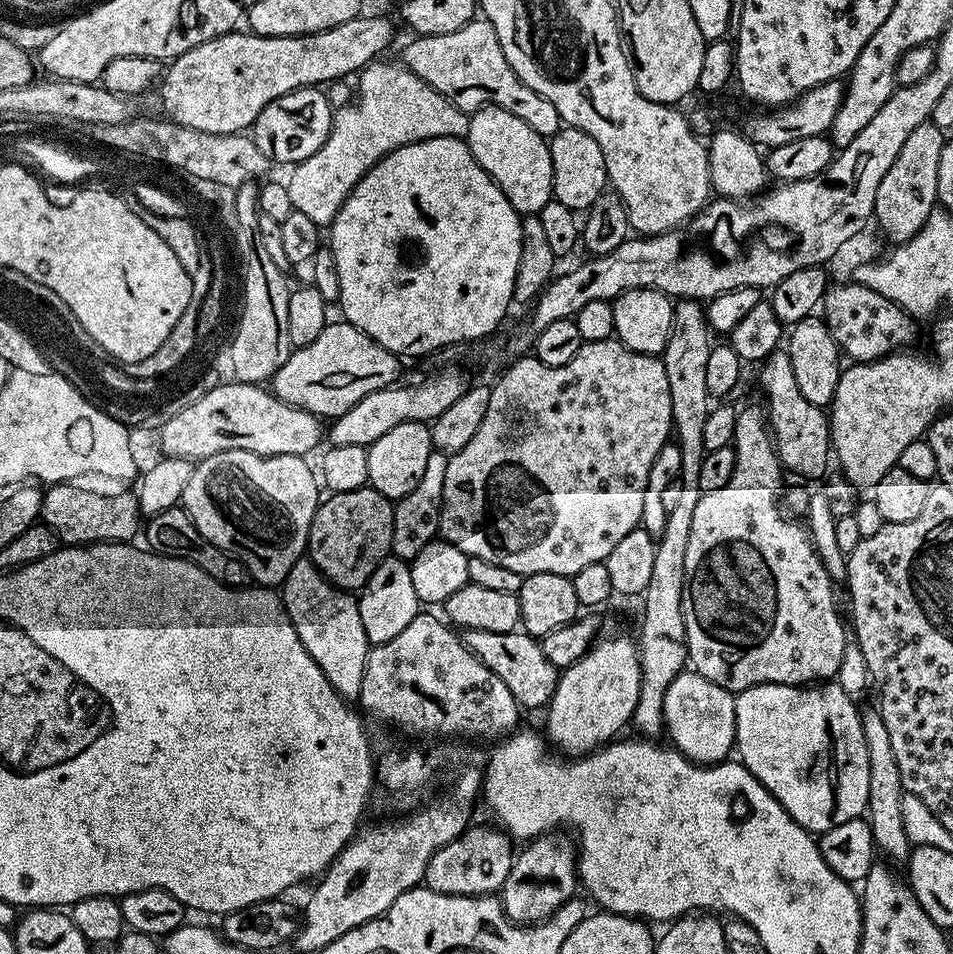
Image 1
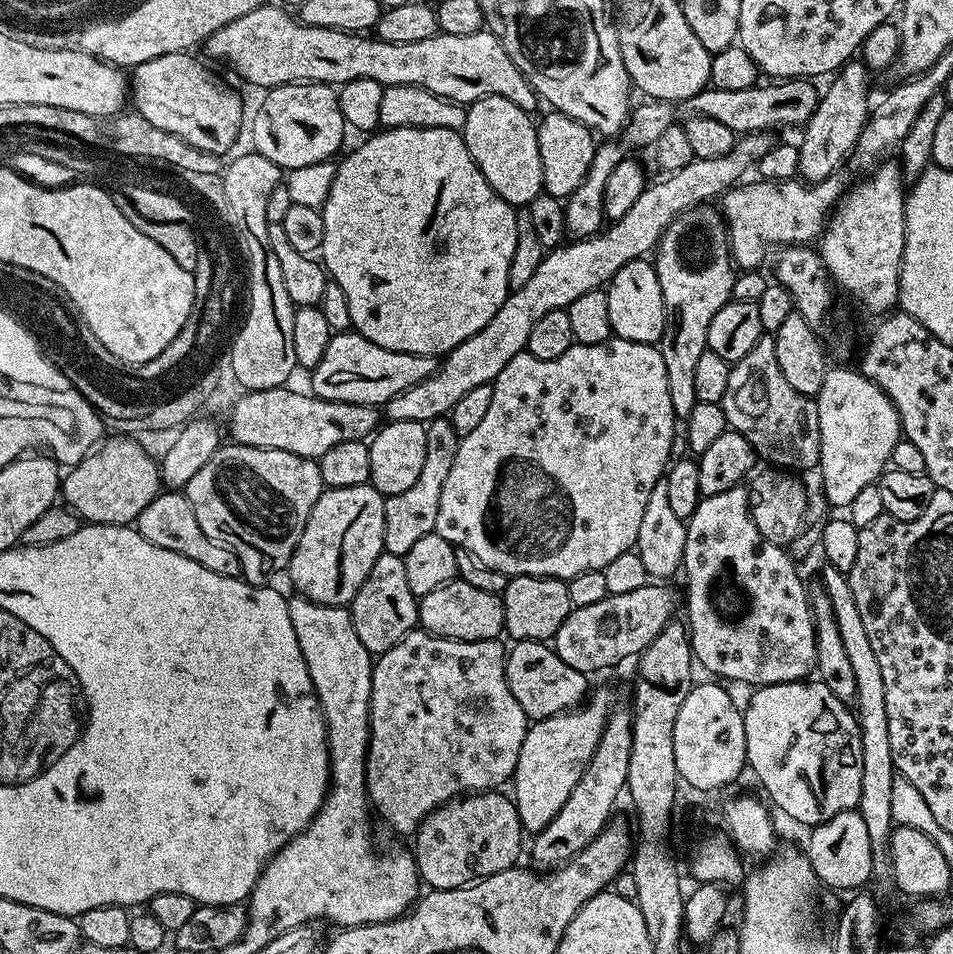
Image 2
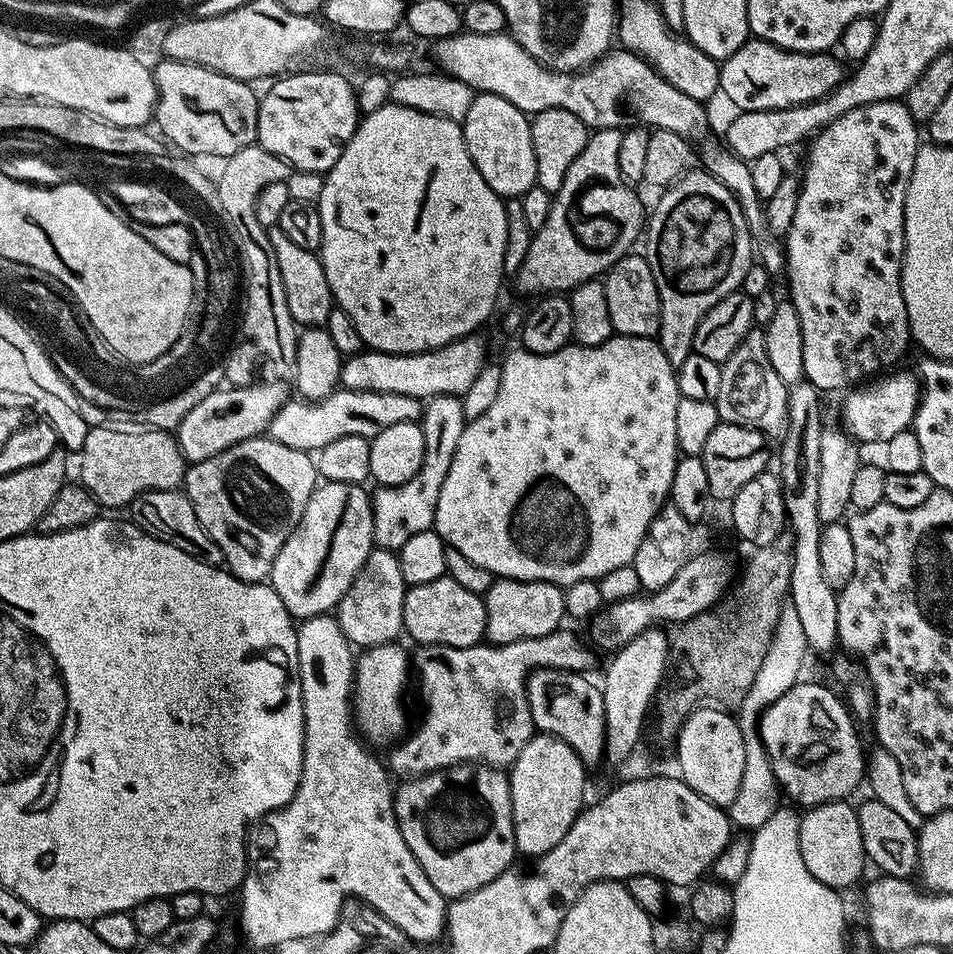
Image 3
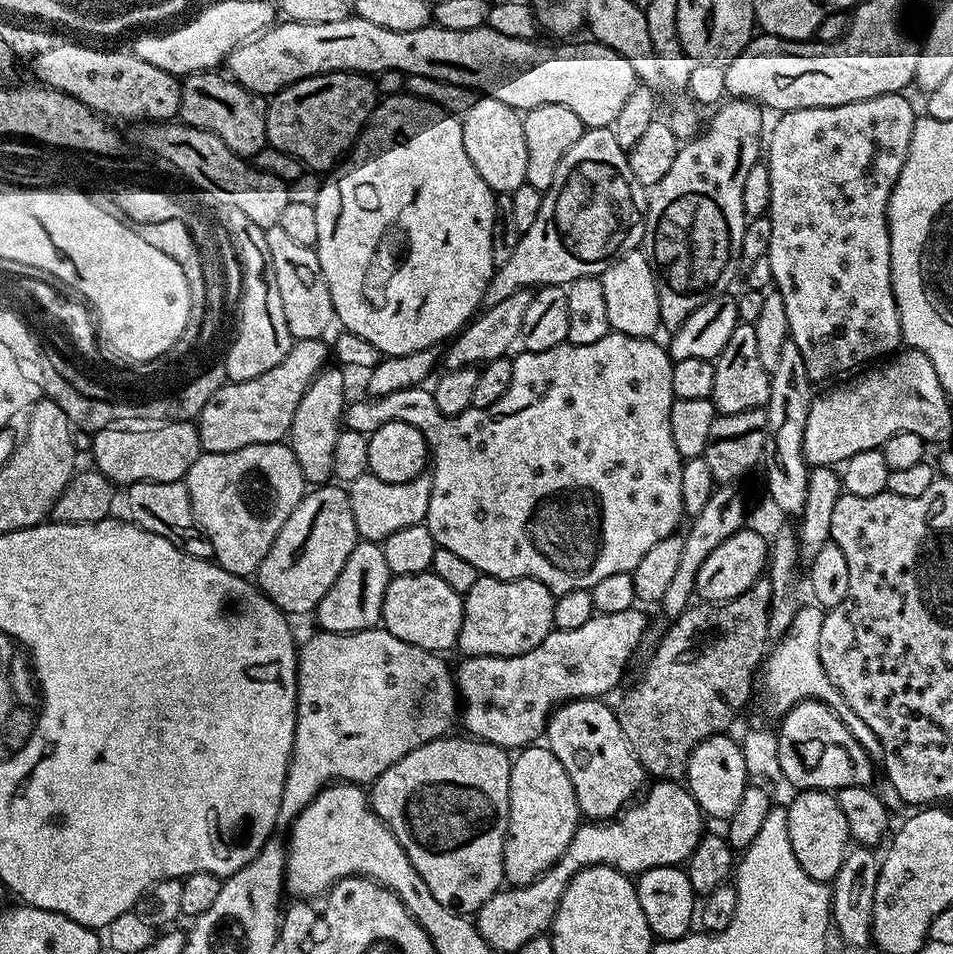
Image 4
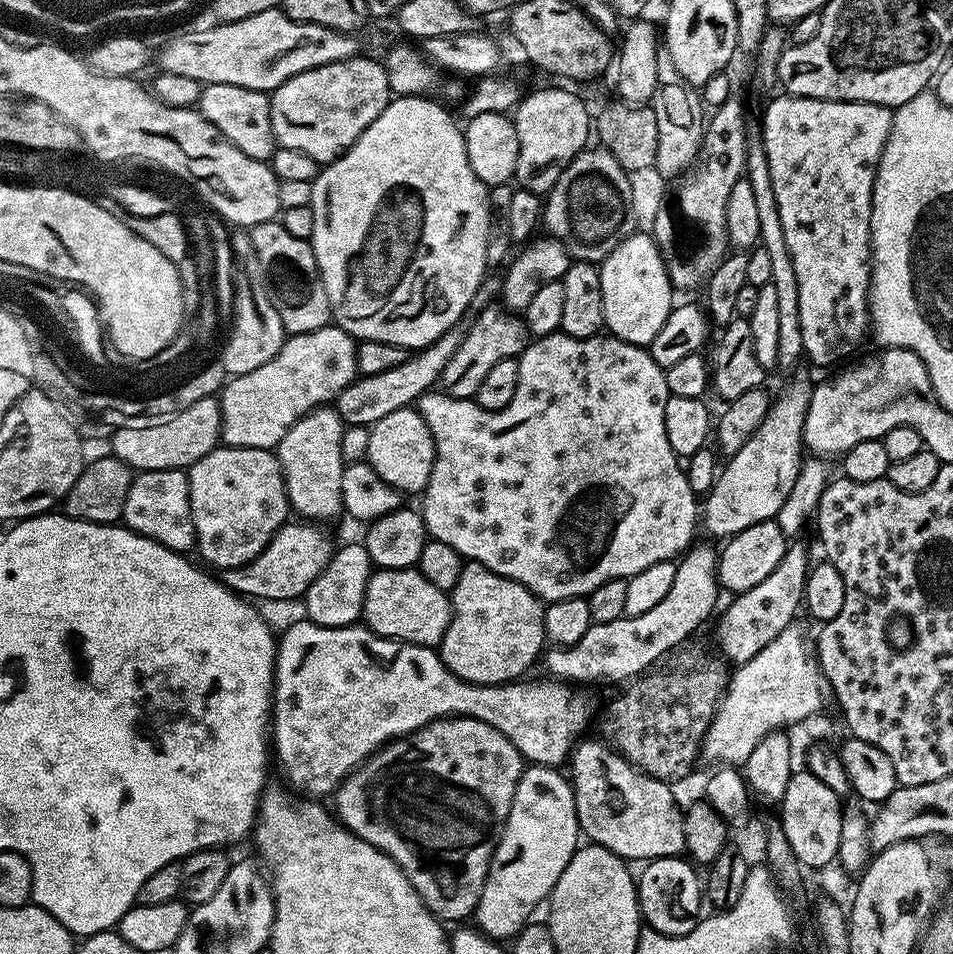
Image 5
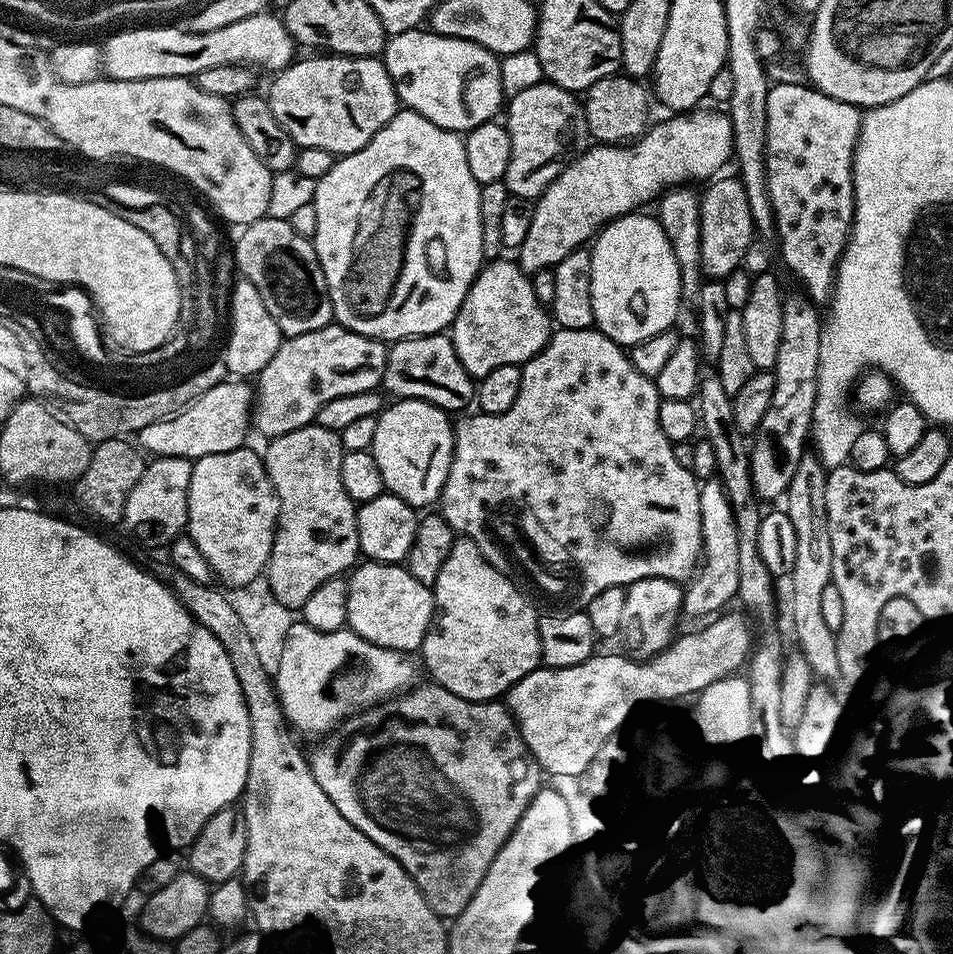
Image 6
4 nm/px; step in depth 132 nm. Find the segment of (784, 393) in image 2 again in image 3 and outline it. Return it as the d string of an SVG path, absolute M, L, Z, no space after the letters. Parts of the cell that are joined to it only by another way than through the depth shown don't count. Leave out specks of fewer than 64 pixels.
M753 327L752 331L746 334L746 338L742 338L738 350L734 350L734 354L730 354L730 358L726 358L720 365L720 369L722 382L714 403L721 421L753 428L769 438L783 437L788 428L789 385L784 384L774 371L774 366L770 366L763 327Z

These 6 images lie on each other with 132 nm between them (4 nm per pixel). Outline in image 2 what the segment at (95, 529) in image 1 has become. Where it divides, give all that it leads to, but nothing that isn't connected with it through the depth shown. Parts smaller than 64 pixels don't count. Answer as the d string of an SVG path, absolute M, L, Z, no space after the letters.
M136 438L105 439L62 476L62 500L81 521L90 524L131 525L162 491L160 466Z

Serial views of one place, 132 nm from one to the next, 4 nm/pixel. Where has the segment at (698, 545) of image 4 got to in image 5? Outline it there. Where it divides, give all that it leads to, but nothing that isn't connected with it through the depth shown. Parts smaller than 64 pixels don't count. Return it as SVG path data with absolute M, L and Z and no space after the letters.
M795 376L780 393L775 393L762 426L750 434L750 442L738 454L727 457L725 464L728 465L719 469L714 486L703 497L702 528L710 535L731 538L746 530L746 526L775 520L778 510L782 510L782 502L786 502L786 494L794 490L806 452L804 423L814 387L813 381Z

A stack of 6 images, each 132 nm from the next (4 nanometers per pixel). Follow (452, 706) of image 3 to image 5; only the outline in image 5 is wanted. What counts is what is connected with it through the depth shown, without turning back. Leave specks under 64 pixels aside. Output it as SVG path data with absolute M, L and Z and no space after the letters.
M693 543L679 557L670 594L666 594L658 606L646 610L646 614L622 615L614 622L593 623L586 634L578 638L578 642L565 648L549 647L542 656L542 665L548 671L545 673L576 686L596 684L599 680L628 682L647 673L660 662L655 660L674 651L687 636L694 635L707 622L712 611L717 611L716 599L722 593L722 585L716 575L717 563L718 552L715 547L712 549L708 544Z

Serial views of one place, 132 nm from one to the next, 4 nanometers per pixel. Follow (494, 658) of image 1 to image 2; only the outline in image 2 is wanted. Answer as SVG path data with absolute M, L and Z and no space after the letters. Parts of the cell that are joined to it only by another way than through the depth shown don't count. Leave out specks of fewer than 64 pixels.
M517 640L511 646L504 662L506 682L529 721L545 720L575 709L589 695L589 677L574 670L574 666L566 666L566 662L558 658L555 647L538 640Z

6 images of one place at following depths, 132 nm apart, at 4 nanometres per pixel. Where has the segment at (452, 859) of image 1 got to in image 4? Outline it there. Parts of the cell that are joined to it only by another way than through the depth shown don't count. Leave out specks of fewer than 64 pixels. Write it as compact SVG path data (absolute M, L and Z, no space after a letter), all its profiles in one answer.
M449 734L410 750L406 758L398 758L386 774L373 780L368 792L372 812L398 838L398 846L406 850L406 858L422 874L422 882L430 886L430 894L455 912L475 914L481 906L501 891L504 879L504 843L508 837L510 806L510 770L513 757L509 749L499 748L467 734Z

